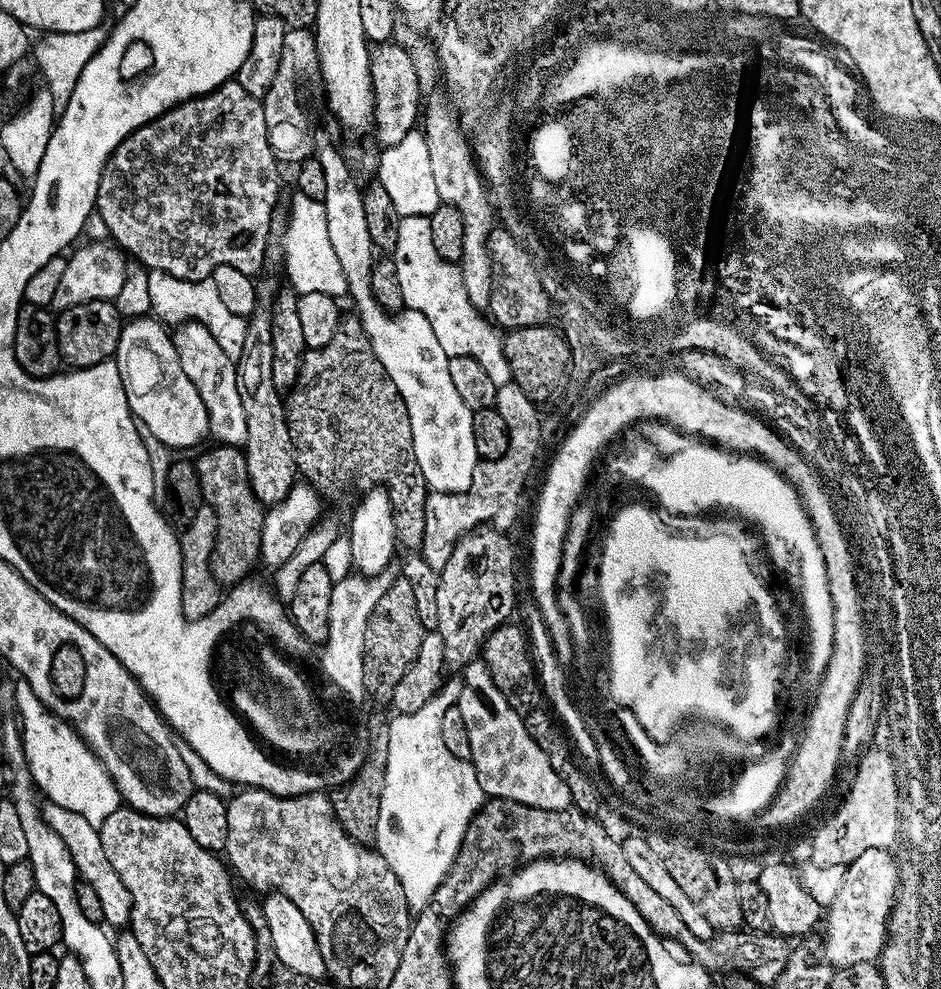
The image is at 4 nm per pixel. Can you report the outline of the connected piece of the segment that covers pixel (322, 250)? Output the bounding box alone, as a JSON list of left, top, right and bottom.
[282,192,347,298]

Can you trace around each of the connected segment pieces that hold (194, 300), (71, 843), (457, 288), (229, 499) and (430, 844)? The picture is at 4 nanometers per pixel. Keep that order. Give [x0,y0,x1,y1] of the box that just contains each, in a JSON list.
[[148,270,248,361],[43,802,132,930],[392,217,512,388],[194,444,266,586],[374,683,486,910]]

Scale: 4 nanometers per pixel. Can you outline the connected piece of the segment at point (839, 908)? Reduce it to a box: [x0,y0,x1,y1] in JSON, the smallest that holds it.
[824,848,900,969]

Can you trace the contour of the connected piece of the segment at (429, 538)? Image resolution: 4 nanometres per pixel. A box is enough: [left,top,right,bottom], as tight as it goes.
[420,440,530,571]

